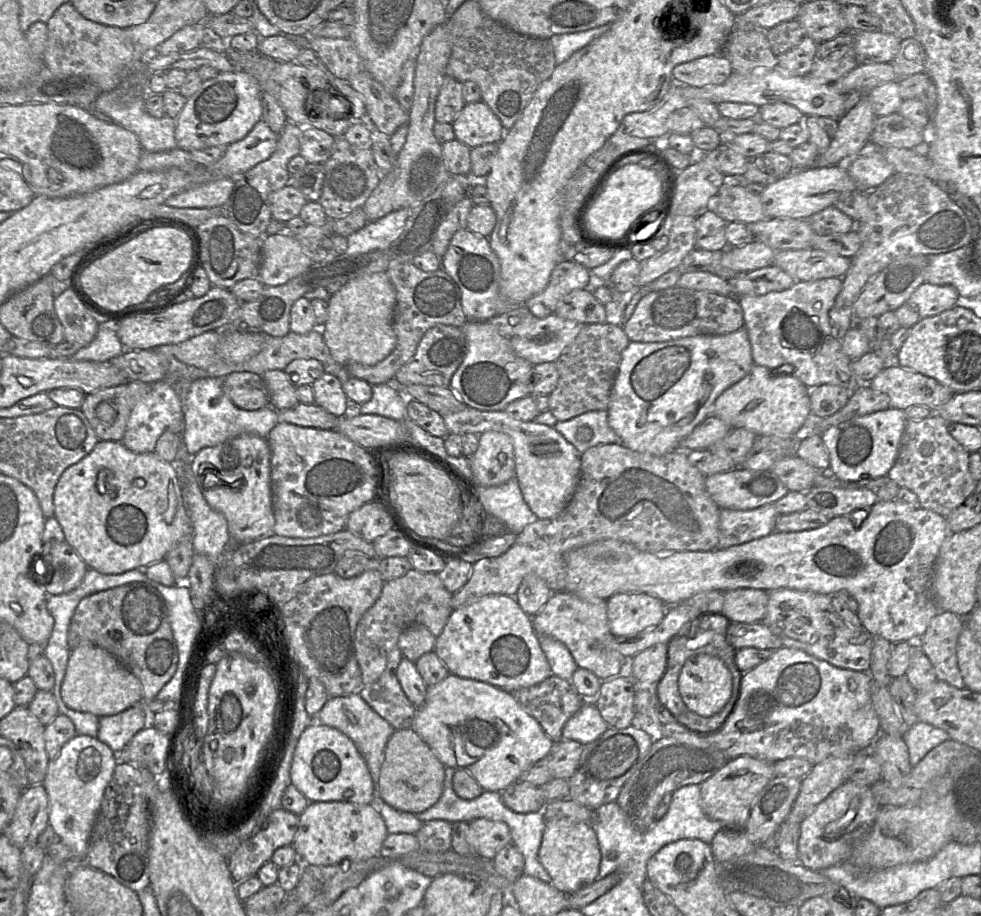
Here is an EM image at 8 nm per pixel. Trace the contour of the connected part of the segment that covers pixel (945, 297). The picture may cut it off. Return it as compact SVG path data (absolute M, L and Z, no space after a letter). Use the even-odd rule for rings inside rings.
M923 283L906 301L920 316L920 319L938 315L953 308L959 298L957 289L952 285Z

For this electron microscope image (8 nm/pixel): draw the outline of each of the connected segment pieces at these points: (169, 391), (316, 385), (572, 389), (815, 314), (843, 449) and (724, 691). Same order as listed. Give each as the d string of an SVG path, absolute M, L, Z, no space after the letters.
M168 381L153 383L149 392L134 406L126 423L122 444L135 453L154 452L160 435L168 430L180 435L184 429L183 406L180 398Z
M324 373L312 383L314 403L337 416L357 416L360 405L349 400L342 387L342 379Z
M585 324L575 340L555 361L559 380L549 395L548 410L557 421L570 420L594 410L607 410L611 390L620 366L622 352L630 343L620 325Z
M832 277L800 281L789 289L760 296L737 297L743 310L754 364L777 370L772 373L792 374L809 389L832 384L854 392L862 383L852 373L852 361L834 336L829 317L841 289L842 278Z
M890 407L826 429L821 438L829 453L829 473L843 482L873 480L888 475L898 456L906 421L904 411Z
M698 654L684 663L678 678L678 688L689 710L700 716L709 717L718 713L729 701L732 693L732 676L719 658Z

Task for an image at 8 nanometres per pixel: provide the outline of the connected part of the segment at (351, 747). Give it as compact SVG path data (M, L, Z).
M312 721L302 732L290 767L291 784L310 802L341 801L371 804L373 781L367 764L354 742L336 728Z

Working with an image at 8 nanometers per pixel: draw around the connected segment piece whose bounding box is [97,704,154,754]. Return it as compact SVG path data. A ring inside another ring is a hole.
M135 704L128 709L110 716L99 717L99 729L97 739L107 744L116 754L120 754L130 740L144 727L154 727L150 724L150 713L148 712L148 705Z

